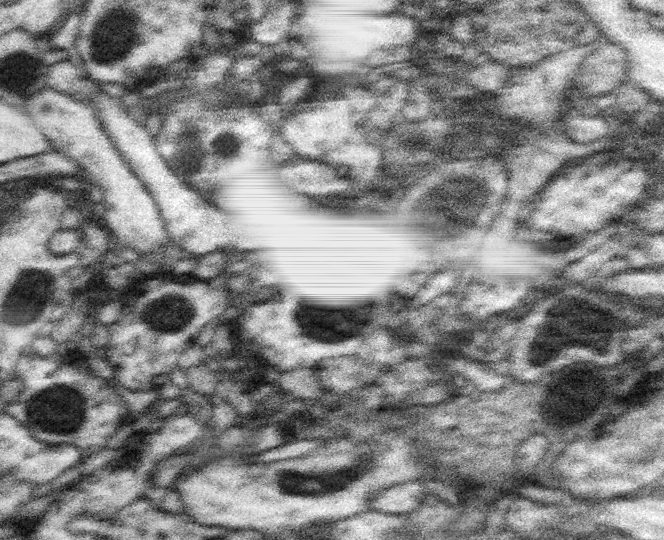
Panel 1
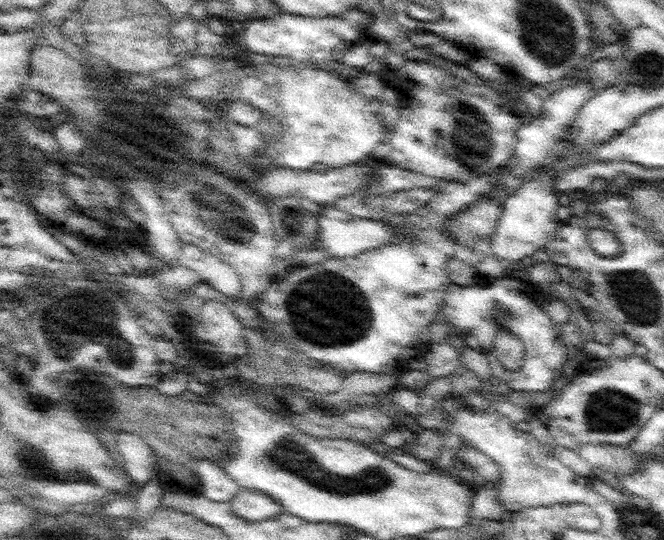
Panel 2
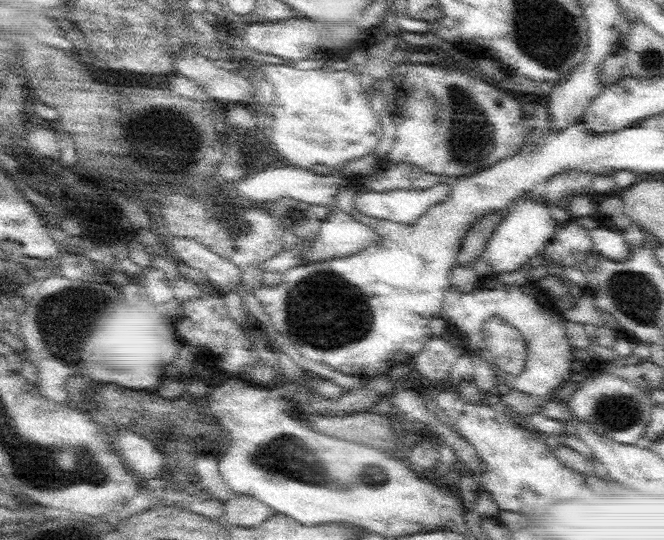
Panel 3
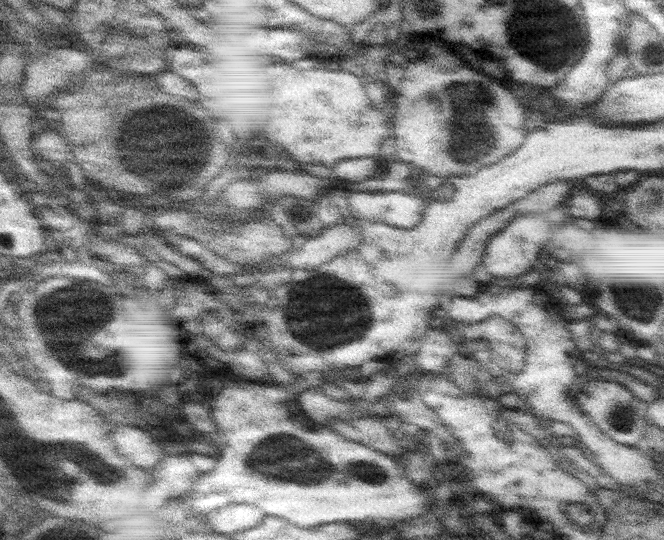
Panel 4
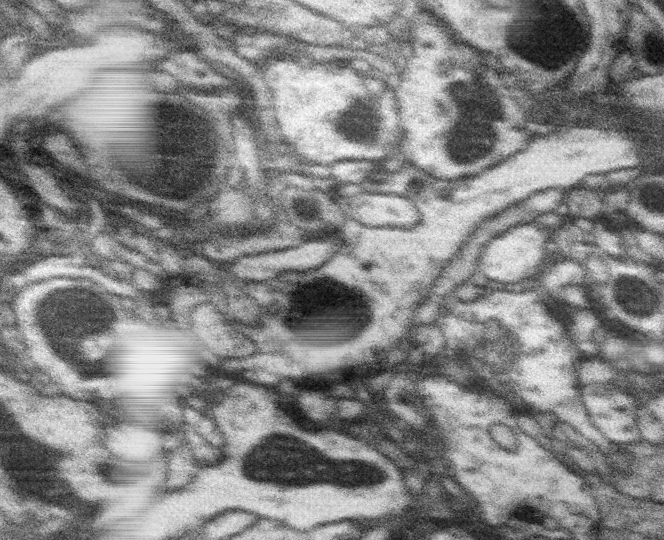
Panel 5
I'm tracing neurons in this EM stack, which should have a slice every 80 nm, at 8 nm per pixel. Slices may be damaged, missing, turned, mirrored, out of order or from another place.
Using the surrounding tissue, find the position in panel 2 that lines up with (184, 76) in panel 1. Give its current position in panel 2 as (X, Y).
(479, 76)

